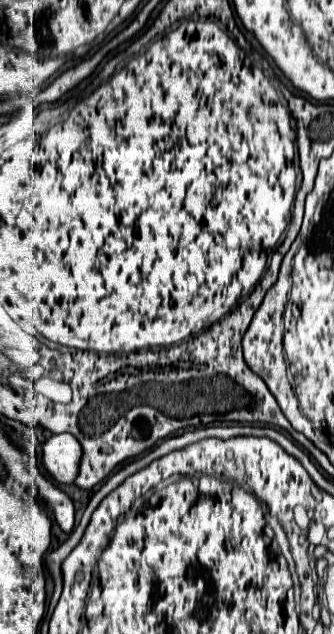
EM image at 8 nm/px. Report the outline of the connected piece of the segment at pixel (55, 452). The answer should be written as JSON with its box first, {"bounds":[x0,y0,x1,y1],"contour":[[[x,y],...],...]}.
{"bounds":[42,435,80,483],"contour":[[[52,435],[42,447],[42,465],[52,481],[72,483],[78,473],[80,455],[80,445],[72,435]]]}

